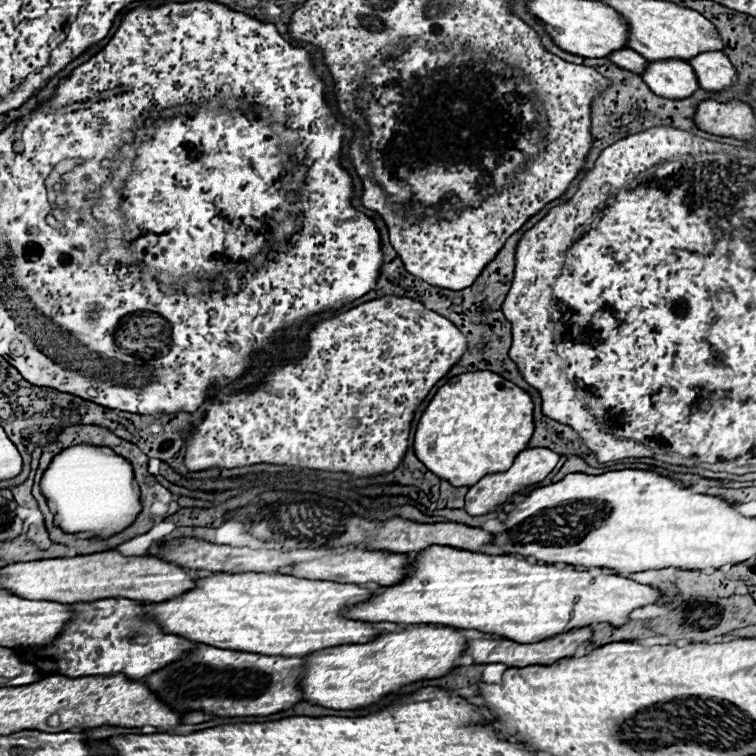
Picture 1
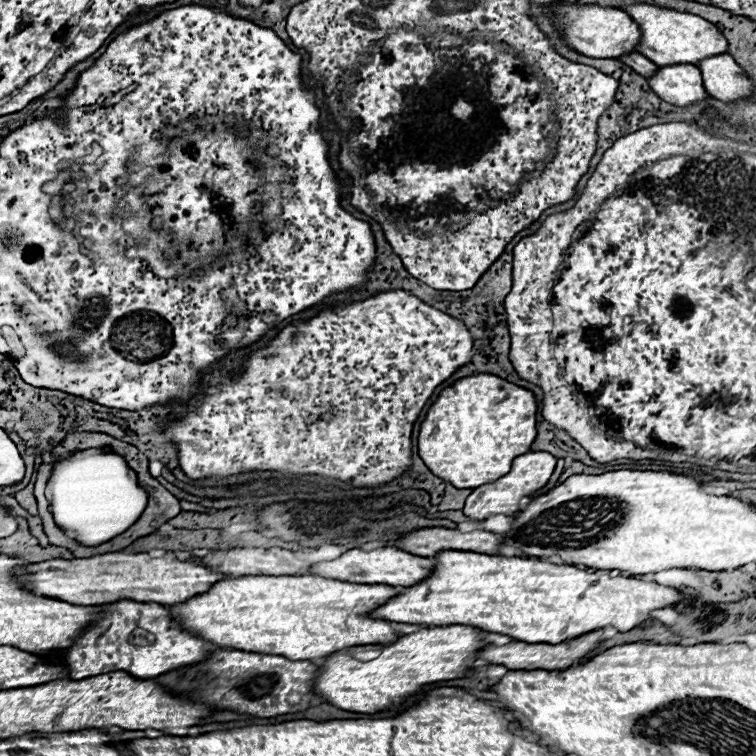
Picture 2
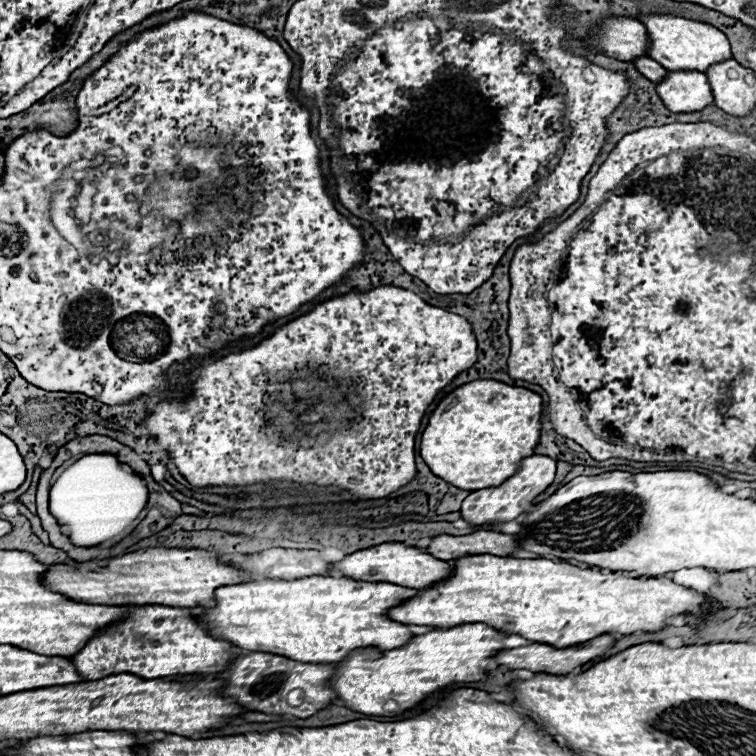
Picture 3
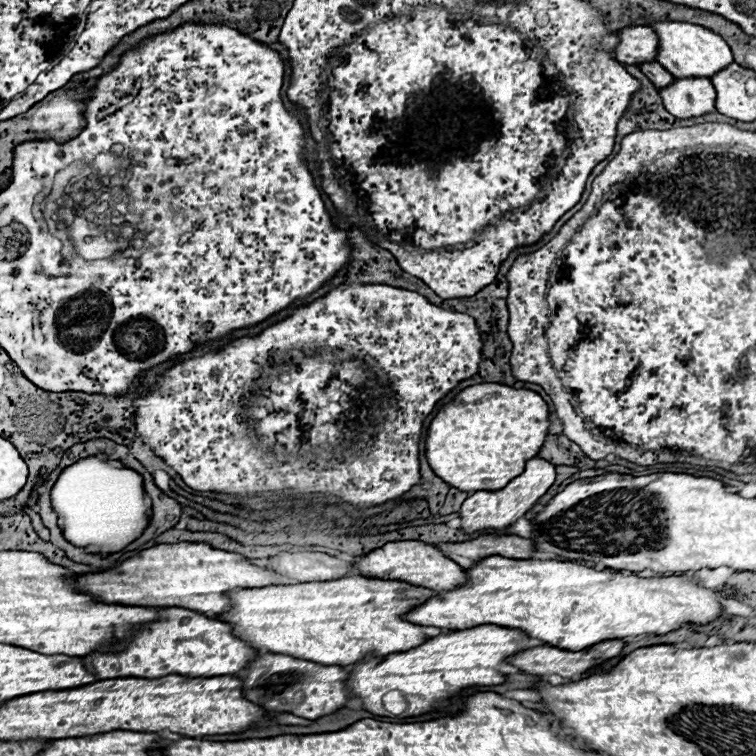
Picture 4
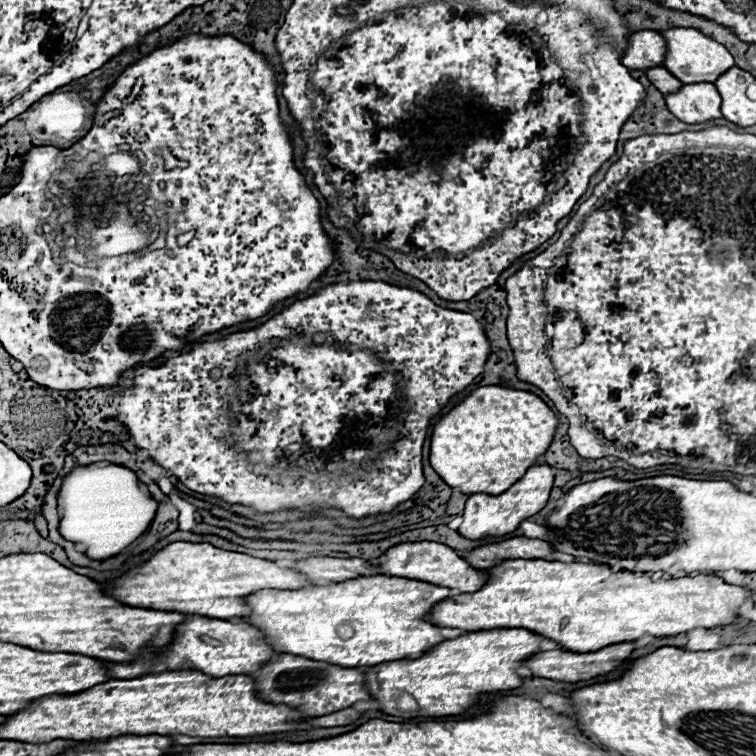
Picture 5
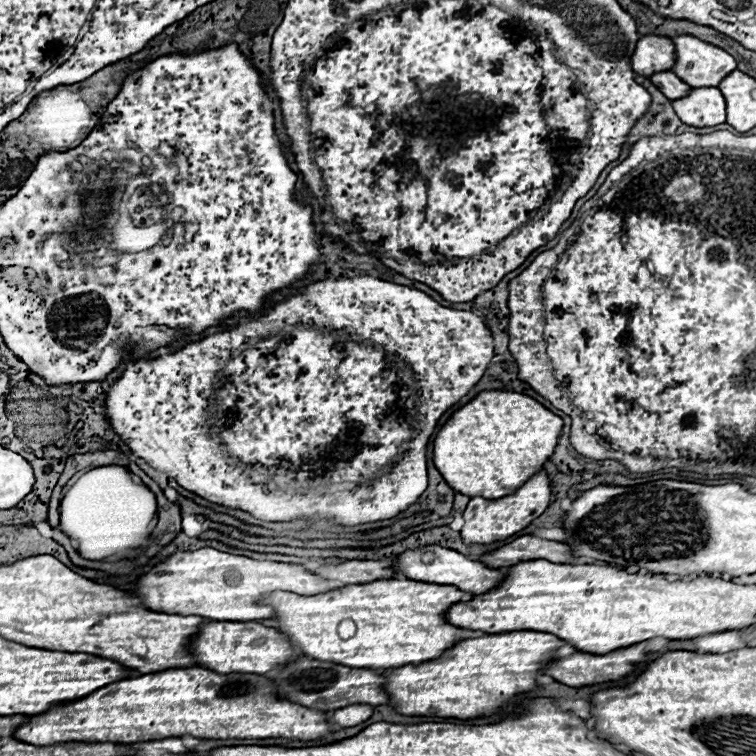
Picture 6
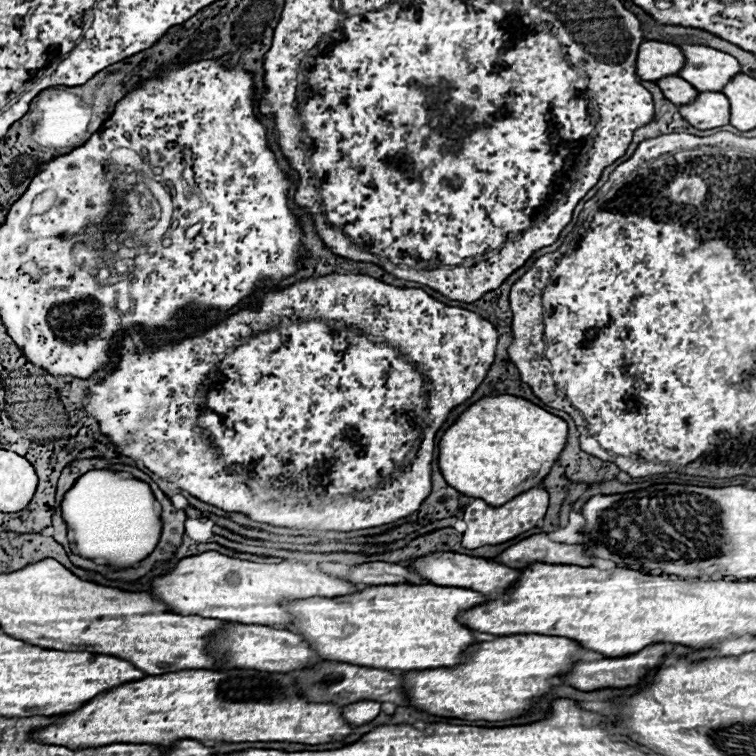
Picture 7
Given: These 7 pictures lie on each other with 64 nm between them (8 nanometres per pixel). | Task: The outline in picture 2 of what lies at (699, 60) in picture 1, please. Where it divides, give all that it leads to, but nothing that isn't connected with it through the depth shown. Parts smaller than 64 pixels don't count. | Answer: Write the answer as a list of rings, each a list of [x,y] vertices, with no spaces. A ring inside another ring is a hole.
[[[718,54],[700,60],[698,64],[704,80],[704,88],[710,96],[732,102],[752,96],[752,84],[744,76],[744,70],[728,54]]]

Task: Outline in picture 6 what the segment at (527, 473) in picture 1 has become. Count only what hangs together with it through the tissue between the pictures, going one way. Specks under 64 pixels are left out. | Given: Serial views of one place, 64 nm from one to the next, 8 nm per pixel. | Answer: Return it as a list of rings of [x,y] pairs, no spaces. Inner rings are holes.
[[[540,470],[532,474],[518,490],[504,498],[498,500],[486,500],[482,496],[470,498],[468,508],[464,510],[466,524],[462,526],[460,534],[468,544],[490,544],[496,540],[506,540],[508,536],[524,530],[534,518],[538,518],[548,508],[548,504],[550,504],[550,480],[548,472]]]

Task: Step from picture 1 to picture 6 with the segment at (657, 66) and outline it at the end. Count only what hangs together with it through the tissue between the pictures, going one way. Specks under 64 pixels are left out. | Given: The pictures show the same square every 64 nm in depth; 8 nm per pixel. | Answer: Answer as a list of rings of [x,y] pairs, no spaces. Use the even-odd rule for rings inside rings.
[[[690,88],[684,98],[672,100],[672,108],[688,126],[716,126],[726,120],[726,102],[718,88]]]

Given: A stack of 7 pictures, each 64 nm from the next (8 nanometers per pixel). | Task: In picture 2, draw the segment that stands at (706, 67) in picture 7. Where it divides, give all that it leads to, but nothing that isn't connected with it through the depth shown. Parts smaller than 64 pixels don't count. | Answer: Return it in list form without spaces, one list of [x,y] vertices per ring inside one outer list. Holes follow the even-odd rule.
[[[630,4],[622,6],[622,10],[636,20],[640,28],[640,42],[636,44],[636,52],[648,56],[654,64],[698,64],[704,60],[704,56],[718,56],[728,52],[728,42],[724,40],[722,32],[710,24],[708,20],[688,14],[688,12],[678,12],[672,8],[662,8],[654,4]]]

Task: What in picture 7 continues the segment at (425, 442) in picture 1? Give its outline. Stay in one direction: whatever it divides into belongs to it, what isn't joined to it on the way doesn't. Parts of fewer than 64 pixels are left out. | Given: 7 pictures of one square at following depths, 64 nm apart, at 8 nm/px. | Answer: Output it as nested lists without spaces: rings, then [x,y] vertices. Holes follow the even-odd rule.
[[[484,396],[464,410],[440,438],[438,466],[446,482],[460,494],[500,506],[548,476],[566,444],[566,434],[568,428],[562,418],[526,398]]]

